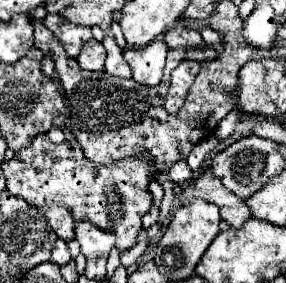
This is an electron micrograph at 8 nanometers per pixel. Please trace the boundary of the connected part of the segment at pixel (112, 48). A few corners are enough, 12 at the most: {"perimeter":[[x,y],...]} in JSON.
{"perimeter":[[111,34],[102,40],[108,58],[104,70],[112,76],[132,78],[120,46]]}

